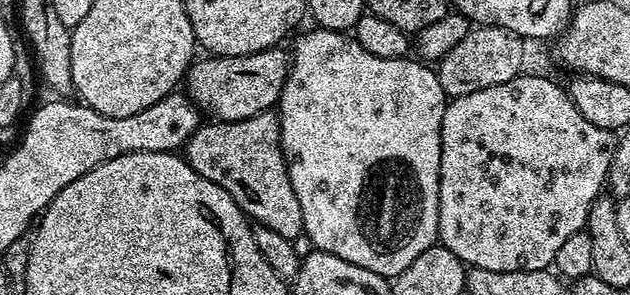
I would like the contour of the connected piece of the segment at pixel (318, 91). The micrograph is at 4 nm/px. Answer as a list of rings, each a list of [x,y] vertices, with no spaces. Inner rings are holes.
[[[312,27],[312,32],[304,36],[296,35],[295,49],[289,52],[289,67],[285,86],[281,90],[281,98],[277,105],[279,133],[283,156],[287,160],[289,182],[293,182],[293,194],[297,194],[297,202],[301,202],[303,230],[313,238],[316,249],[328,252],[337,258],[345,258],[345,262],[353,262],[353,266],[361,266],[365,270],[373,270],[373,274],[394,278],[413,262],[425,250],[429,250],[439,234],[439,171],[441,170],[441,118],[445,114],[449,97],[441,90],[438,71],[434,67],[426,68],[426,63],[404,58],[377,58],[377,54],[369,54],[365,46],[361,46],[350,35],[342,32],[330,32],[327,28]]]

